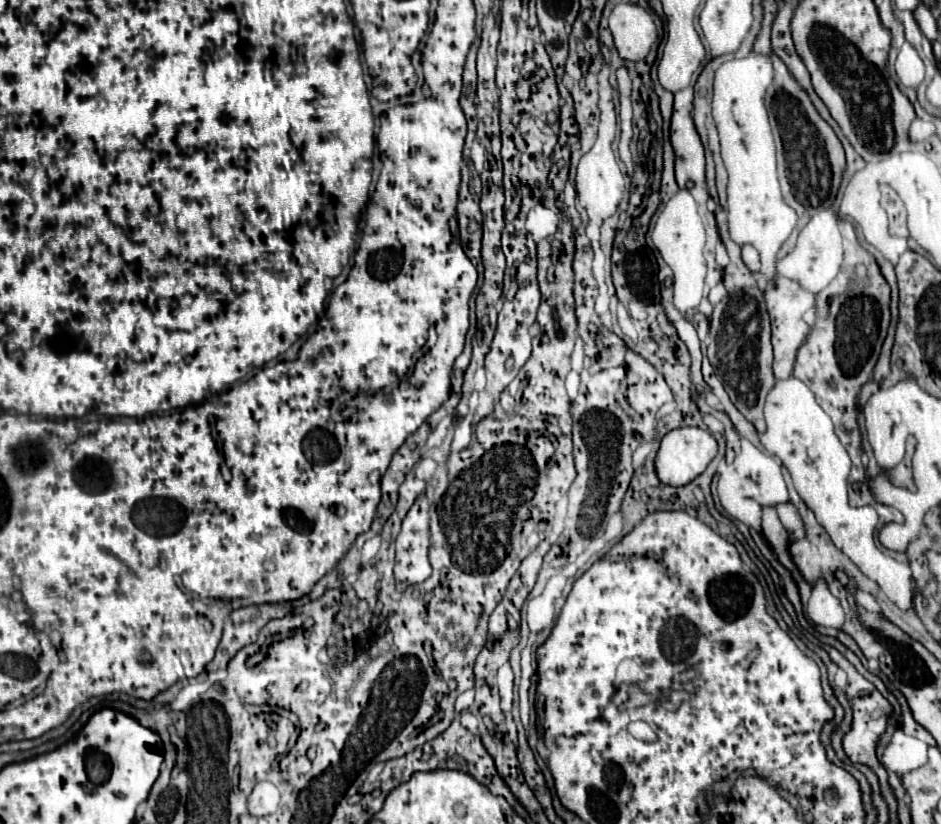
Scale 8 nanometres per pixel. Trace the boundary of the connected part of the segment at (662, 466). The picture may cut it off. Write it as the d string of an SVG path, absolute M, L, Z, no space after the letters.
M677 428L663 436L661 448L655 458L655 470L659 480L665 485L680 487L695 480L715 458L717 442L711 434L701 428Z

